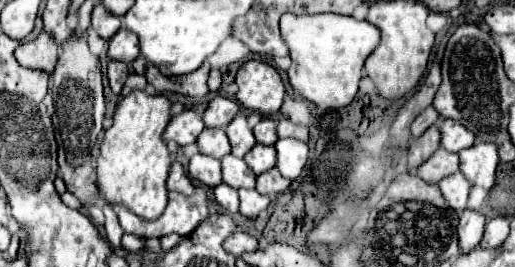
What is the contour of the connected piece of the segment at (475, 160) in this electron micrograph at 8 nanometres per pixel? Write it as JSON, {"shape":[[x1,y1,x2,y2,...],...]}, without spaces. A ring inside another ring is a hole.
{"shape":[[477,141,469,149,459,151,459,157,461,157,461,167,459,167,461,173,473,185,481,185,489,191,495,183,495,169,497,169,497,163,499,163,497,145]]}

